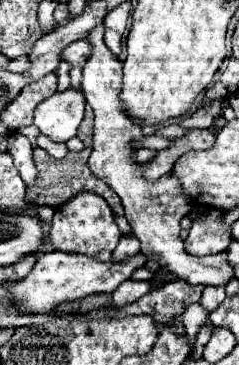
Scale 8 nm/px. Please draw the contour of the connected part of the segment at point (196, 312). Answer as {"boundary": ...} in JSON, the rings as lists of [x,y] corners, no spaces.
{"boundary":[[[199,303],[189,305],[189,307],[185,309],[185,313],[181,315],[181,323],[185,325],[185,333],[187,333],[187,337],[189,337],[191,341],[197,337],[199,327],[201,327],[203,323],[207,323],[207,321],[209,321],[209,311],[207,311],[205,307],[201,307]]]}

